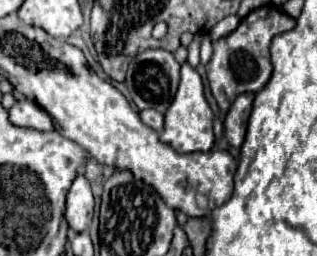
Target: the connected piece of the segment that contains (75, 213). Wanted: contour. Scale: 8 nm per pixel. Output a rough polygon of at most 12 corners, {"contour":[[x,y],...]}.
{"contour":[[82,172],[66,198],[66,220],[74,232],[90,228],[94,196]]}

